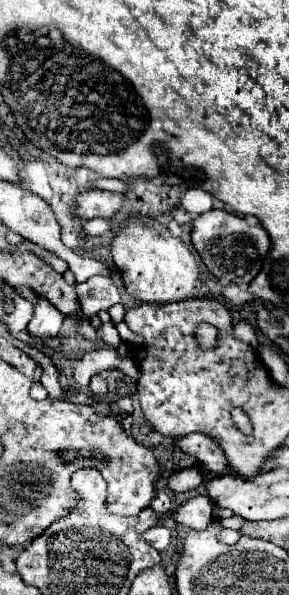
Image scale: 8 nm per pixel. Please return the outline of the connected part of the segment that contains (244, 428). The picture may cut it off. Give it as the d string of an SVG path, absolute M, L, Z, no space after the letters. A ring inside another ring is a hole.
M232 408L232 420L236 424L236 428L242 432L242 434L252 434L252 422L248 418L248 414L242 410L242 408Z

